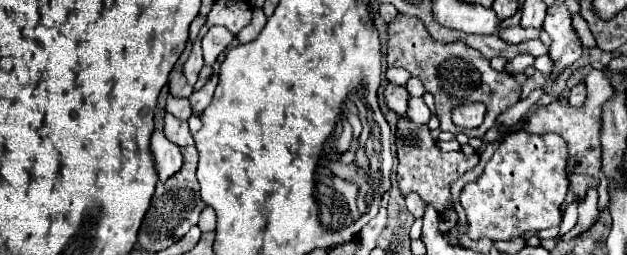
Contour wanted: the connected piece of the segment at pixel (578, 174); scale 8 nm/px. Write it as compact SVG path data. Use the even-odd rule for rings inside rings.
M593 69L587 79L587 101L583 107L571 107L567 101L555 101L543 107L537 107L529 119L523 123L523 131L527 133L556 133L567 141L569 147L569 181L575 189L577 197L585 197L585 191L593 185L599 185L599 125L601 125L601 107L605 101L611 99L611 79L603 73Z

